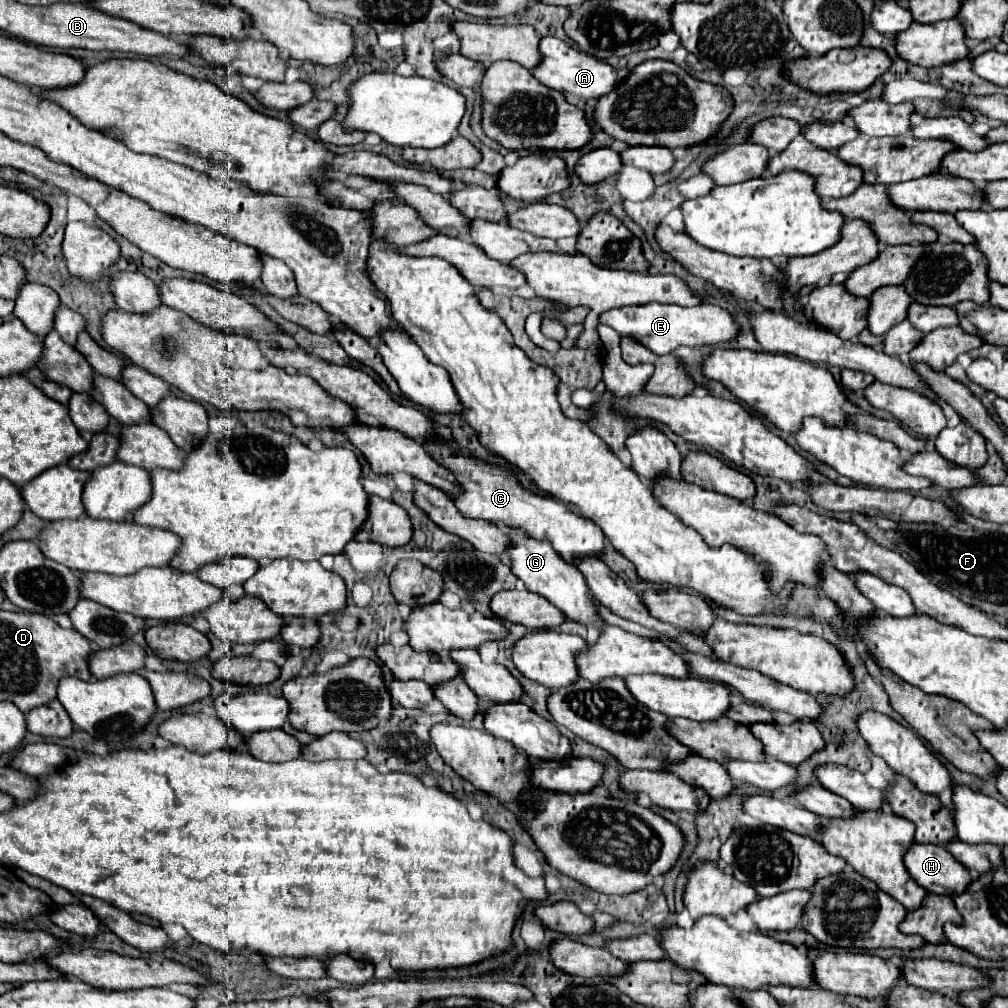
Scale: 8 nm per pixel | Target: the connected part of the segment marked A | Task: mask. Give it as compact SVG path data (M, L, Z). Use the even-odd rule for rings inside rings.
M542 37L540 51L542 51L544 59L532 71L532 75L536 79L540 79L544 85L548 85L550 89L556 89L556 91L564 93L564 97L576 107L584 107L588 99L600 99L604 95L608 95L620 83L620 79L616 75L616 69L612 65L608 65L606 61L598 61L592 55L586 55L582 51L576 51L576 49L568 47L558 37Z

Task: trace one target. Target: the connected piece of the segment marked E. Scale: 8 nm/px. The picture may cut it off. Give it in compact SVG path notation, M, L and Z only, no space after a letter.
M702 303L696 307L680 307L680 305L638 305L638 307L618 307L604 311L600 315L600 323L616 329L620 335L630 335L638 339L644 347L648 347L656 355L668 355L680 345L702 347L702 345L718 345L728 343L738 337L740 325L732 319L732 315L710 303Z

